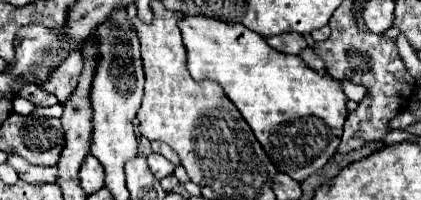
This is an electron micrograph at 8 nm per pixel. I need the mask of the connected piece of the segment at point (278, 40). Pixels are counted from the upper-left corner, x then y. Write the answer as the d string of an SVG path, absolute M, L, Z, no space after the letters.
M284 32L284 34L276 34L272 38L266 38L266 42L284 52L284 54L300 54L304 48L306 48L306 40L302 34L296 34L296 32Z

